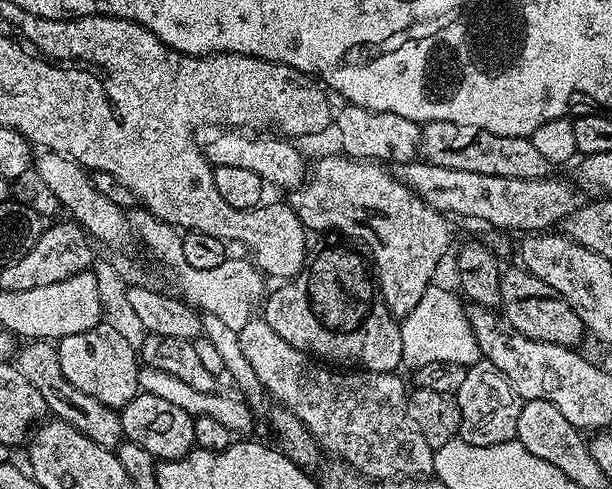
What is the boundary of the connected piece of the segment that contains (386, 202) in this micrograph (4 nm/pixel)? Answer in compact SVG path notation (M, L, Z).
M345 154L315 159L306 181L300 187L291 189L287 196L286 202L308 230L335 228L351 236L355 245L363 244L358 246L365 249L368 256L370 251L369 259L372 261L378 292L388 310L395 318L412 314L424 292L435 283L438 263L445 258L450 248L451 221L443 213L423 202L408 186L401 184L389 167L378 162L356 160Z

